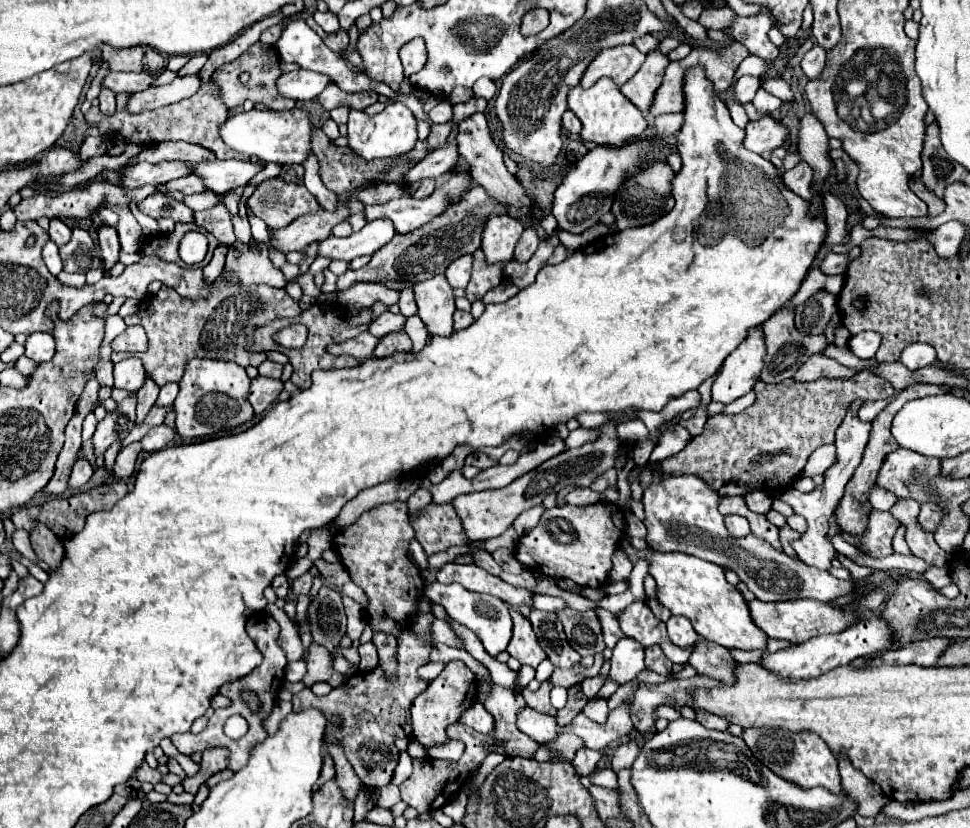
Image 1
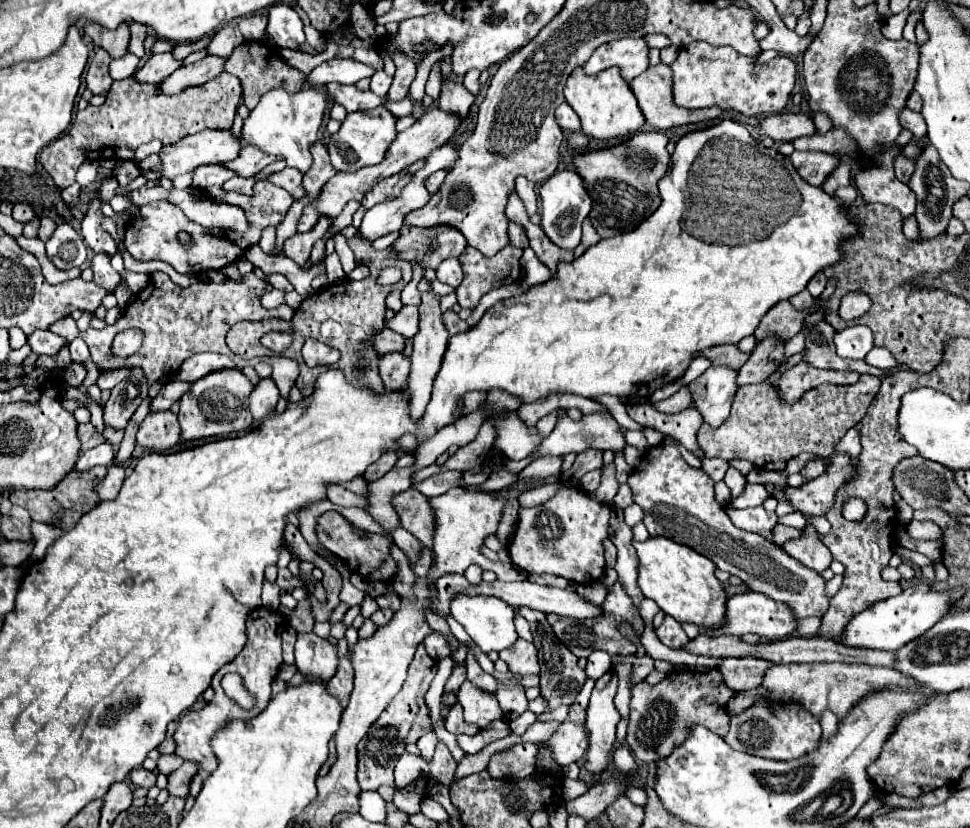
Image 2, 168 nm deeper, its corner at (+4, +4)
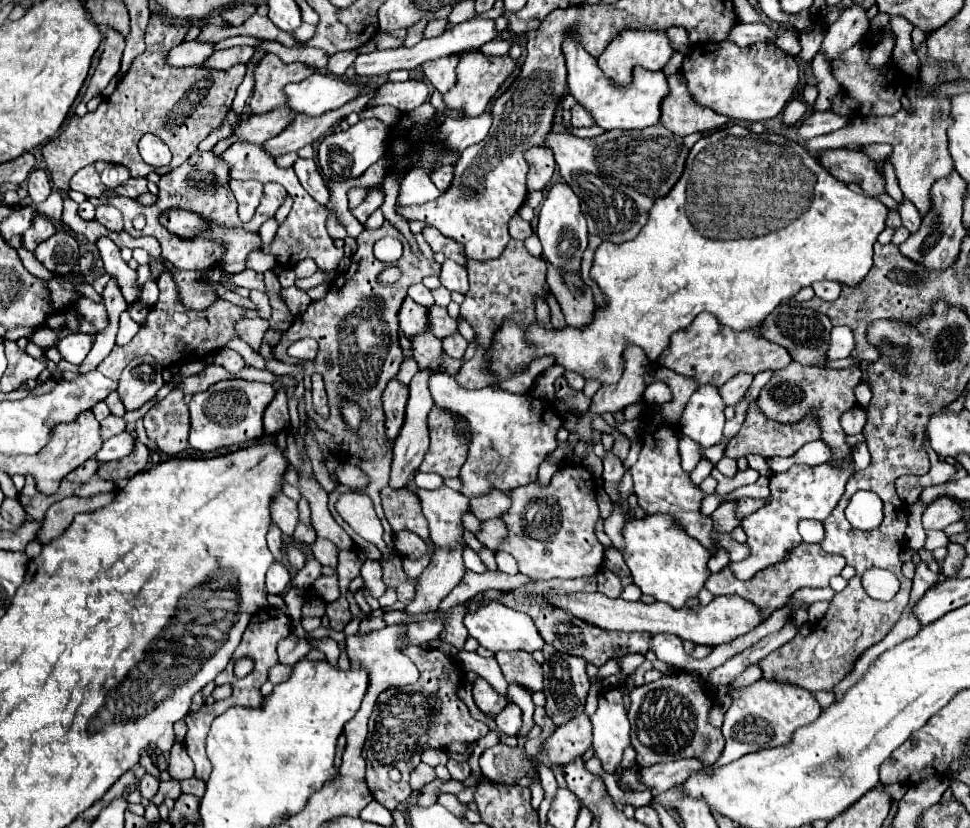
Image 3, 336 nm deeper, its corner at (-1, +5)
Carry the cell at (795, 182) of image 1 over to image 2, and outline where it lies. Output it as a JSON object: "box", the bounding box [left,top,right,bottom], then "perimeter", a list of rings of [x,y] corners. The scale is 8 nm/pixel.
{"box":[790,151,838,187],"perimeter":[[[794,151],[790,155],[790,161],[798,175],[806,179],[806,183],[820,187],[824,179],[832,173],[832,169],[838,165],[838,159],[830,153],[822,151]]]}

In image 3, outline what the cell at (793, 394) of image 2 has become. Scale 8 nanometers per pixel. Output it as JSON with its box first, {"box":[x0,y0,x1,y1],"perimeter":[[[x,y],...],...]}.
{"box":[757,362,863,462],"perimeter":[[[791,362],[787,368],[773,372],[771,380],[763,386],[757,404],[767,418],[783,424],[799,422],[805,414],[819,418],[821,426],[821,440],[831,448],[829,462],[839,462],[839,458],[851,458],[853,448],[847,444],[847,434],[839,424],[839,416],[857,404],[855,400],[855,386],[861,382],[863,372],[857,366],[829,370],[829,368],[815,368],[815,366],[799,366],[799,362]]]}

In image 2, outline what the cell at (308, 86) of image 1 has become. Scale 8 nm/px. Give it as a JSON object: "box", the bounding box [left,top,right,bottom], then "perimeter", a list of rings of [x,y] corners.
{"box":[306,59,374,87],"perimeter":[[[332,59],[322,63],[306,75],[306,83],[312,87],[324,87],[326,83],[358,83],[364,77],[372,77],[374,69],[354,59]]]}

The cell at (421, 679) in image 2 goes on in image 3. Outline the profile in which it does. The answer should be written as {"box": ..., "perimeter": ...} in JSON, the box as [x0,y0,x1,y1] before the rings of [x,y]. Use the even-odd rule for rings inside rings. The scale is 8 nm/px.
{"box":[363,646,489,812],"perimeter":[[[405,646],[403,650],[419,668],[421,678],[415,684],[403,688],[391,688],[379,694],[379,702],[371,714],[371,732],[363,746],[363,758],[367,762],[365,780],[375,800],[393,812],[411,796],[409,774],[421,762],[421,752],[427,748],[447,748],[453,742],[473,744],[489,732],[485,722],[475,720],[465,702],[457,696],[463,684],[463,672],[457,658],[443,654],[441,650],[423,646]],[[399,768],[403,774],[401,782],[389,780],[389,770]]]}

